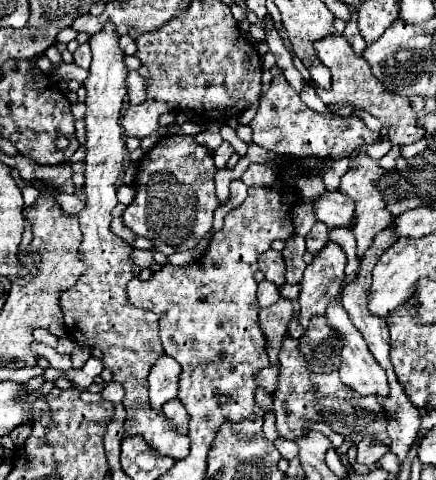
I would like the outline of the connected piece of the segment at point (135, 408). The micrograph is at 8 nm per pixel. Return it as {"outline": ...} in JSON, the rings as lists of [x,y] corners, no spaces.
{"outline":[[[109,23],[103,31],[89,39],[93,61],[89,67],[89,79],[85,81],[87,89],[87,113],[85,113],[85,127],[87,127],[87,153],[85,153],[85,207],[75,215],[81,231],[83,241],[79,247],[79,259],[85,263],[85,273],[77,279],[77,283],[59,295],[59,305],[65,317],[65,331],[73,337],[79,345],[99,347],[103,351],[103,367],[111,369],[113,381],[121,383],[125,389],[123,407],[127,411],[125,417],[125,435],[141,435],[147,445],[151,445],[157,453],[173,457],[175,461],[187,457],[189,453],[189,437],[179,435],[175,429],[169,427],[163,413],[149,409],[149,385],[147,375],[151,365],[163,355],[163,347],[159,341],[157,321],[159,317],[151,311],[133,307],[127,301],[125,287],[135,277],[133,263],[129,259],[131,245],[111,233],[111,209],[119,203],[115,197],[117,181],[123,173],[125,161],[125,135],[119,123],[125,89],[127,69],[123,63],[125,53],[119,49],[119,35],[115,33],[113,25]]]}

